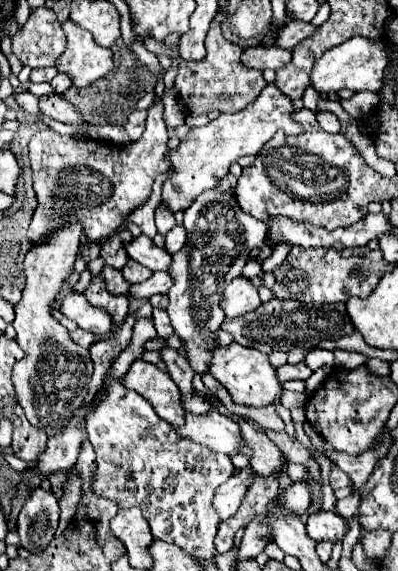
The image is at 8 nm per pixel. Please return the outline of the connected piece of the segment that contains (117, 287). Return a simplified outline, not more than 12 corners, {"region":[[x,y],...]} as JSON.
{"region":[[107,267],[101,271],[107,291],[125,293],[129,283],[119,269]]}

